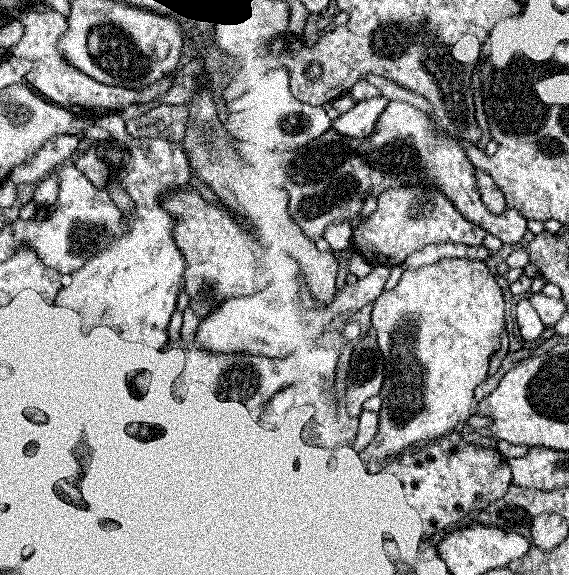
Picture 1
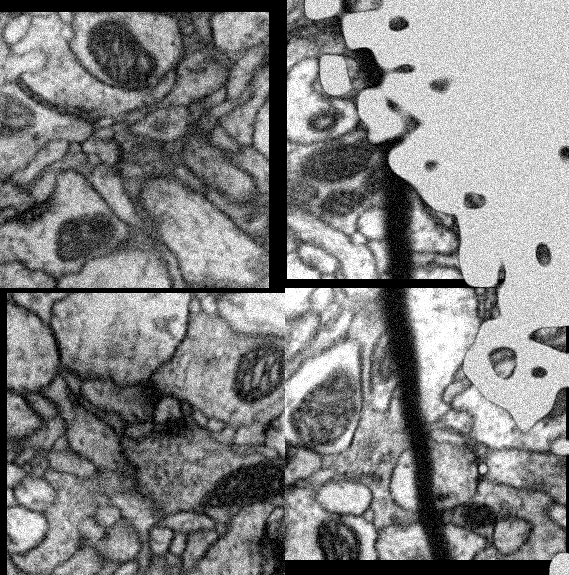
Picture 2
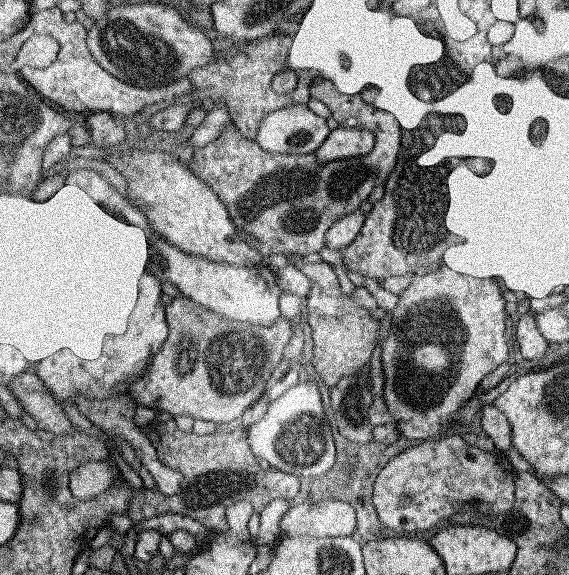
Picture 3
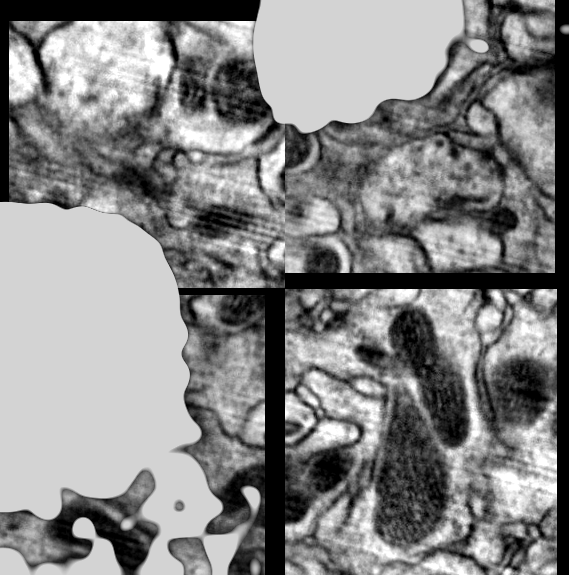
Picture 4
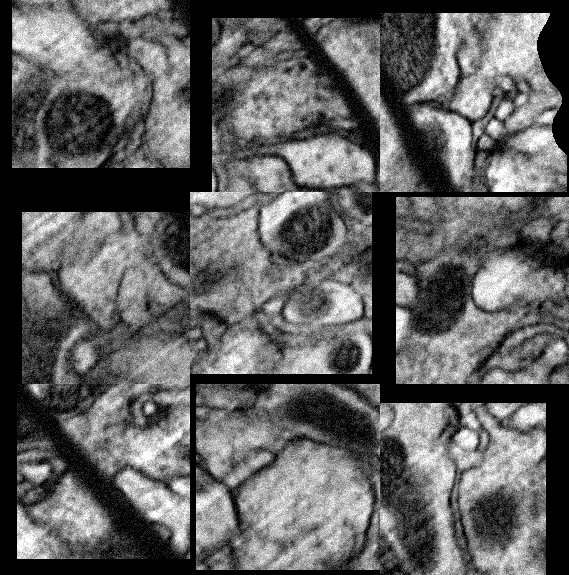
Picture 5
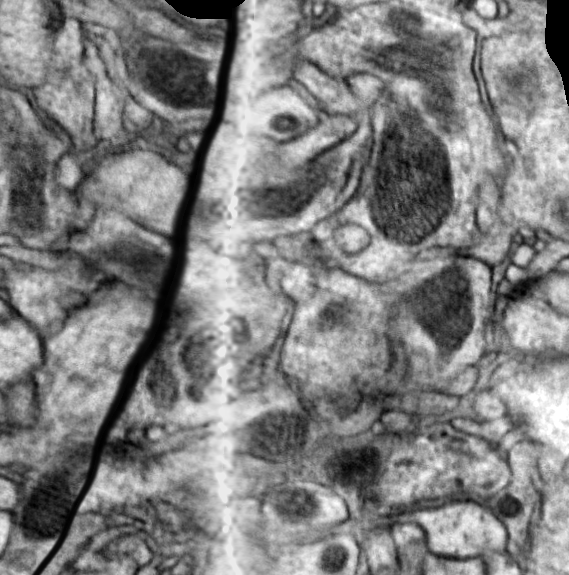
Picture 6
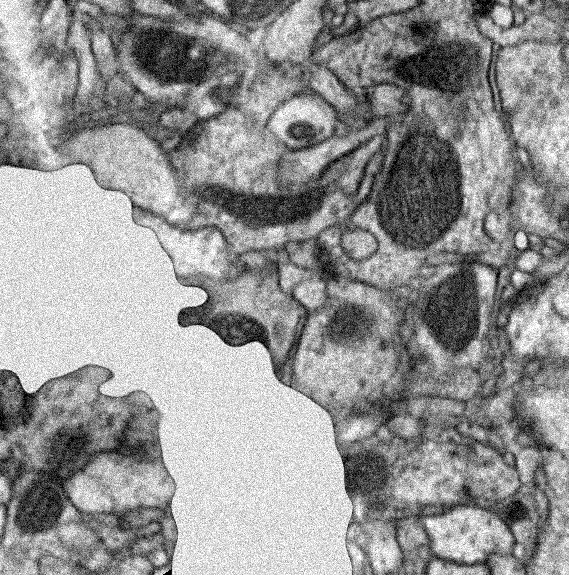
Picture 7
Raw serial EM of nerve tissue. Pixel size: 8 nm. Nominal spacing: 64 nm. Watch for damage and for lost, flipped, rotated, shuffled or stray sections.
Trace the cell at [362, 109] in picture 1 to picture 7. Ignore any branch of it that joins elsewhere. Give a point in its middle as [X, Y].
[297, 166]

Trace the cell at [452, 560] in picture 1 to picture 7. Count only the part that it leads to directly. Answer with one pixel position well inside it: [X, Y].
[465, 534]

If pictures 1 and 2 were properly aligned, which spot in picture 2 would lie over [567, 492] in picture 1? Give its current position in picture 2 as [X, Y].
[536, 493]

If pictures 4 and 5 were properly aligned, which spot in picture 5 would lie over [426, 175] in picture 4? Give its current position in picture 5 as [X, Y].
[291, 97]

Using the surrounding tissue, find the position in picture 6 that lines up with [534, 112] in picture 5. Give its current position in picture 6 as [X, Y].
[553, 260]

